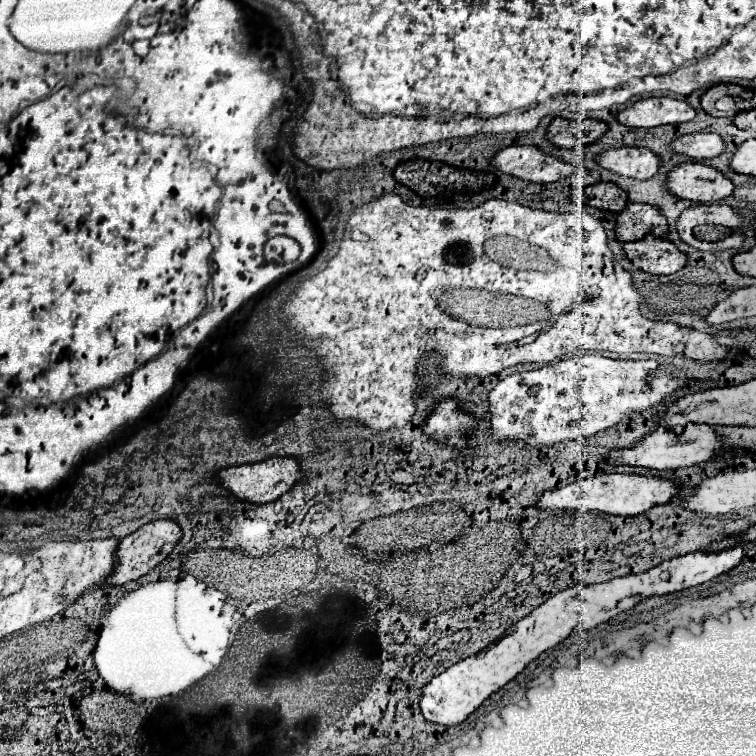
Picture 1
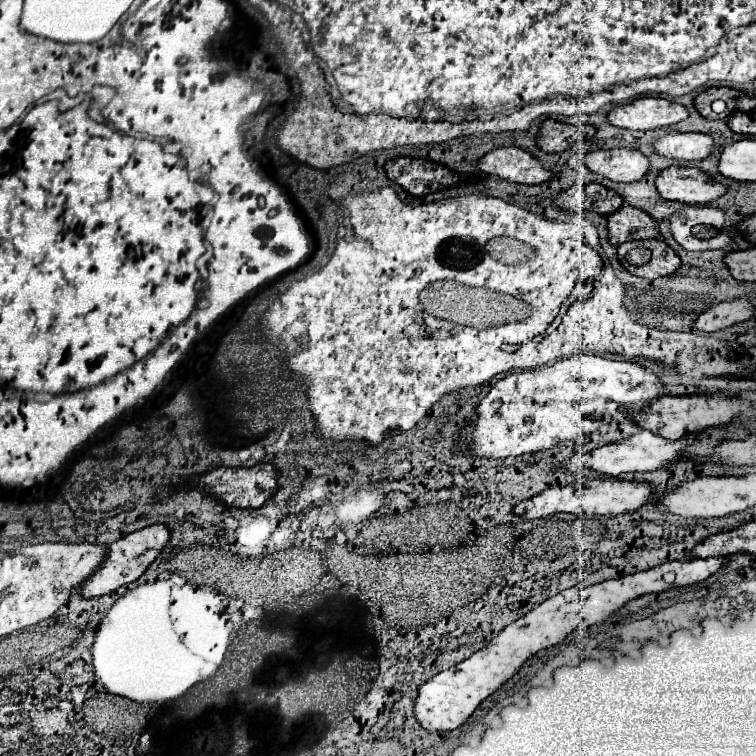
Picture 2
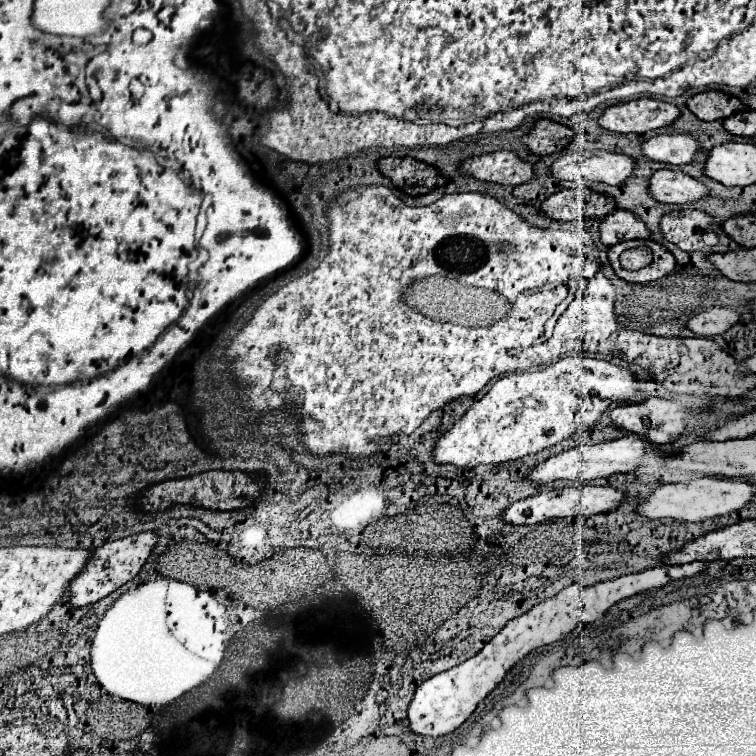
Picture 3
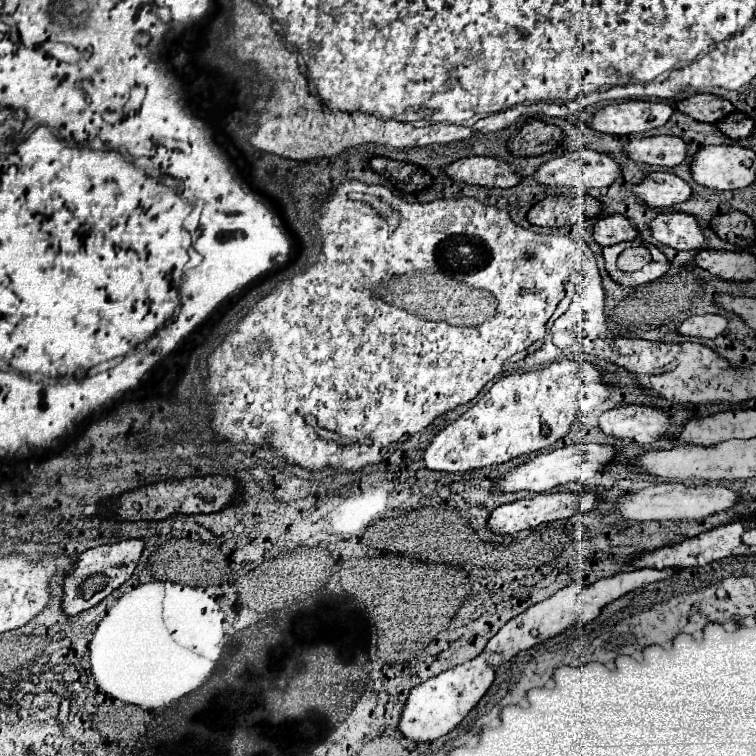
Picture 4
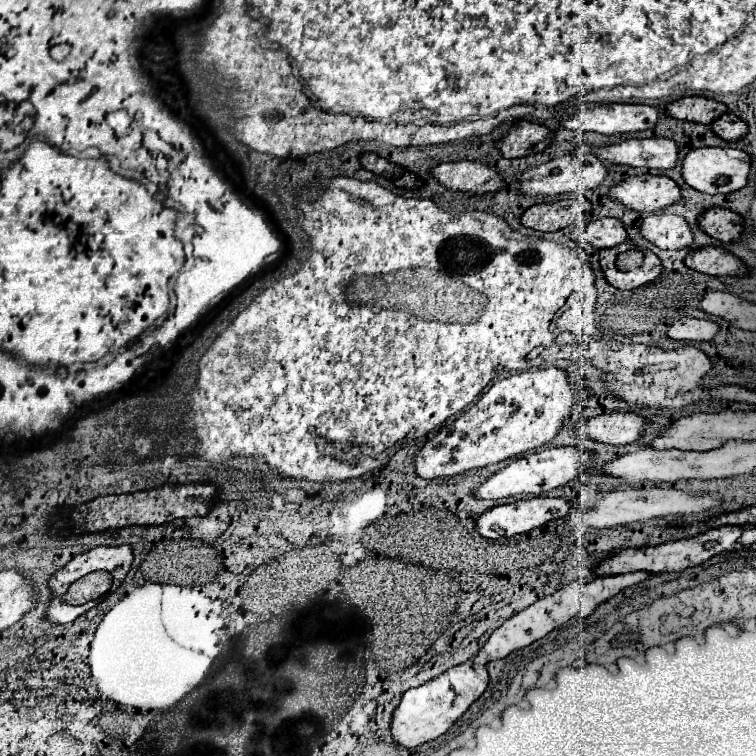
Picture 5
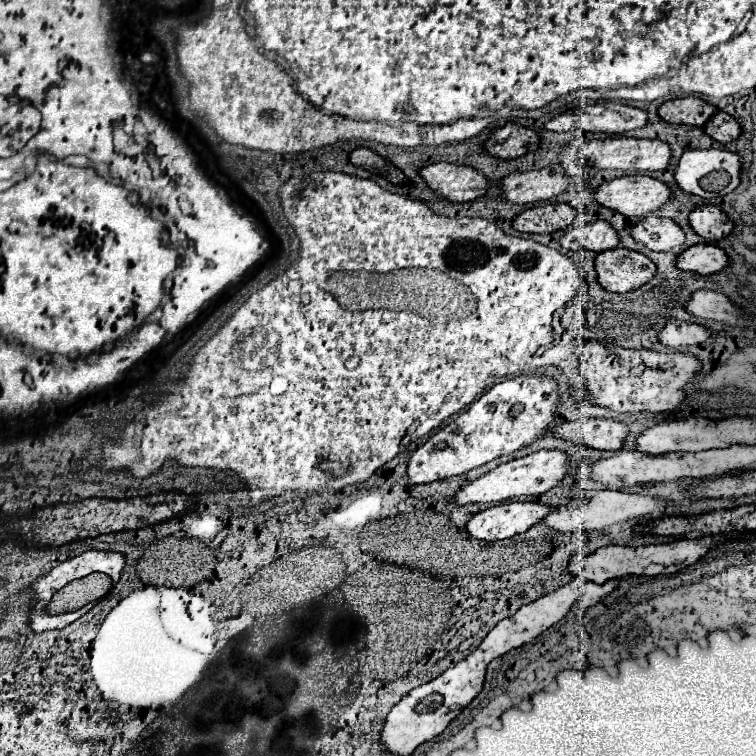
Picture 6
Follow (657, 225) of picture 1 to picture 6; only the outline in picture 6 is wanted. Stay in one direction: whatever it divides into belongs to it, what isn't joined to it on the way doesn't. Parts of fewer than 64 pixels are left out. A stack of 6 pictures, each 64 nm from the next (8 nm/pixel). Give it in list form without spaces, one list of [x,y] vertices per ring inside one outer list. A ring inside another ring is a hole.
[[[596,220],[592,224],[586,224],[584,228],[568,230],[560,238],[560,244],[566,250],[588,248],[588,250],[594,250],[594,252],[604,252],[604,250],[616,248],[620,244],[620,236],[608,220]]]

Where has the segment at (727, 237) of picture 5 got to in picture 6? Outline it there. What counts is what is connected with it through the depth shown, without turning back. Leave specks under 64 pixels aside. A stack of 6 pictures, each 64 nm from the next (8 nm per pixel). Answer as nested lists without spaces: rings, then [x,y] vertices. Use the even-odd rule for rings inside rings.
[[[700,206],[690,212],[690,226],[698,236],[706,238],[708,242],[718,242],[730,236],[734,230],[732,218],[718,206]]]

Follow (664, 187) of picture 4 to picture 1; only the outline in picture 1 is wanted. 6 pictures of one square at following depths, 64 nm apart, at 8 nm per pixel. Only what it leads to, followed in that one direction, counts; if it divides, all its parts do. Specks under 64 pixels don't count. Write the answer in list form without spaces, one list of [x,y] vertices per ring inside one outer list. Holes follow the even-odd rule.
[[[688,162],[668,174],[668,188],[678,198],[712,204],[728,198],[734,192],[734,182],[712,166]]]

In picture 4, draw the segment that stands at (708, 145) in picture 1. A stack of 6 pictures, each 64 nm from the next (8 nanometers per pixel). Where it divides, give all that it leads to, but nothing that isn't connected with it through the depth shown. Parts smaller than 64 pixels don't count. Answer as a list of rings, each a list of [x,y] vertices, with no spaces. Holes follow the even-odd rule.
[[[650,136],[632,140],[624,150],[636,162],[672,168],[686,160],[688,144],[678,136]]]

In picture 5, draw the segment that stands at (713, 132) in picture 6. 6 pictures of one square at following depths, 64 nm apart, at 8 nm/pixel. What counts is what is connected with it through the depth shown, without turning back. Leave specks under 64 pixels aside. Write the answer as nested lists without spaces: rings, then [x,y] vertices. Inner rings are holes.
[[[726,112],[726,114],[720,116],[718,120],[714,120],[710,128],[712,128],[720,138],[724,138],[724,140],[728,140],[728,142],[738,140],[740,136],[744,136],[744,134],[748,132],[748,124],[746,124],[740,116],[736,116],[736,114],[732,114],[732,112]]]

